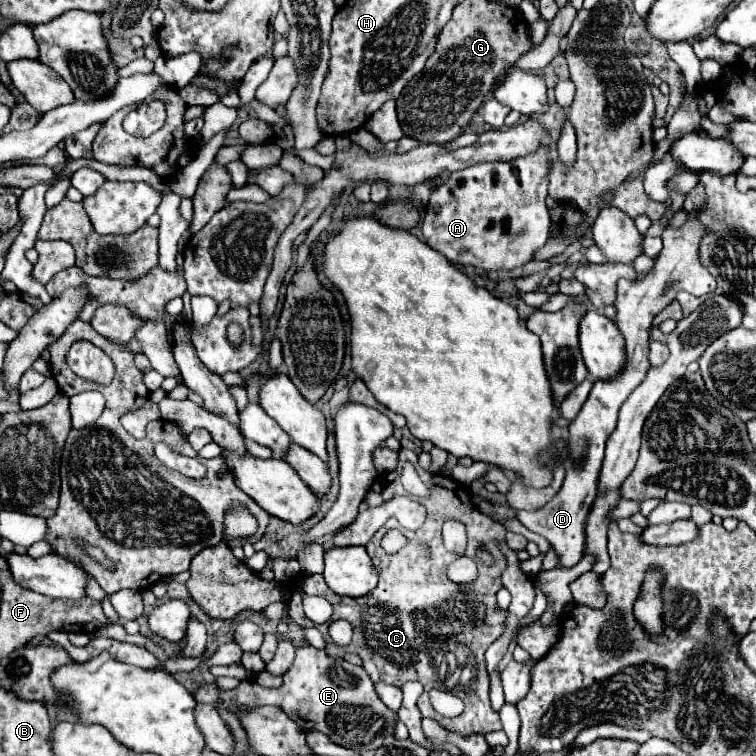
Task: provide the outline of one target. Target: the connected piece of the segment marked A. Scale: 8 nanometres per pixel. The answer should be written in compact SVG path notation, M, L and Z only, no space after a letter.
M542 146L536 152L510 162L480 162L452 172L448 184L442 184L430 196L422 226L426 244L442 252L452 264L480 270L516 270L532 262L534 252L540 250L550 236L550 214L546 208L550 178L548 150L550 148Z

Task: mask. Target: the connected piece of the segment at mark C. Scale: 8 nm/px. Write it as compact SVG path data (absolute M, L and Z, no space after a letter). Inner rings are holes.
M422 470L422 476L432 476L432 498L424 500L428 518L426 518L426 526L422 528L422 538L418 538L418 544L408 544L396 554L386 554L380 546L384 532L376 532L374 538L366 544L366 552L380 574L378 588L372 594L362 596L360 600L348 598L348 596L344 598L326 586L322 574L300 574L298 580L294 578L286 582L290 620L298 626L316 626L326 638L326 642L330 642L328 624L310 622L302 610L304 596L326 598L334 608L332 620L340 620L340 618L348 620L354 630L354 638L348 648L334 650L334 646L326 646L326 652L332 658L342 658L344 654L358 654L362 658L362 666L366 668L366 672L372 676L374 682L384 682L400 688L408 680L418 680L424 686L424 692L418 698L418 708L422 716L434 718L444 728L460 732L464 736L488 734L492 730L502 728L500 716L490 708L490 698L488 698L490 690L488 690L488 672L484 664L484 652L506 628L508 612L498 608L496 604L496 592L500 590L500 584L502 584L500 576L506 570L506 564L484 566L482 562L478 562L476 582L466 586L466 596L460 594L462 588L454 584L452 580L448 580L446 576L448 564L458 560L458 556L450 554L444 548L442 524L448 518L456 518L466 526L468 530L466 556L472 560L476 560L478 544L488 544L490 548L494 548L492 540L506 542L506 528L500 522L476 510L476 506L470 500L468 504L462 502L458 496L458 482L440 474L430 474L426 470ZM422 542L430 544L428 556L424 554L420 546ZM456 658L458 658L458 664L456 664ZM432 688L440 688L444 692L452 692L454 696L458 696L466 704L464 712L456 718L444 718L436 714L428 698L428 692Z

